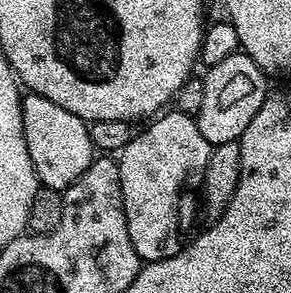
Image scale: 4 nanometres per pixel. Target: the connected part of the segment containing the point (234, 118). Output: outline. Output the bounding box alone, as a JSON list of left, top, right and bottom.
[195,51,267,146]

